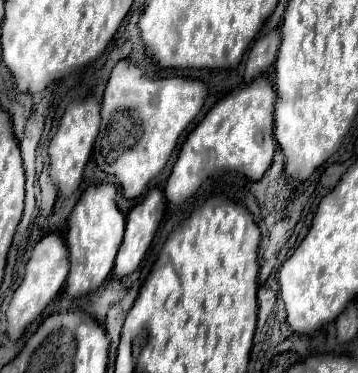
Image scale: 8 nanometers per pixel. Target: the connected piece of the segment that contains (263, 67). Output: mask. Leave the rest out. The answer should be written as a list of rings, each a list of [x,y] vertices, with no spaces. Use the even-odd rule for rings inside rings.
[[[271,31],[263,37],[259,37],[249,55],[247,55],[247,63],[245,63],[245,83],[251,83],[253,79],[257,79],[259,75],[263,75],[273,63],[275,63],[275,55],[277,55],[277,49],[279,49],[279,41],[281,41],[281,35],[279,31]]]

